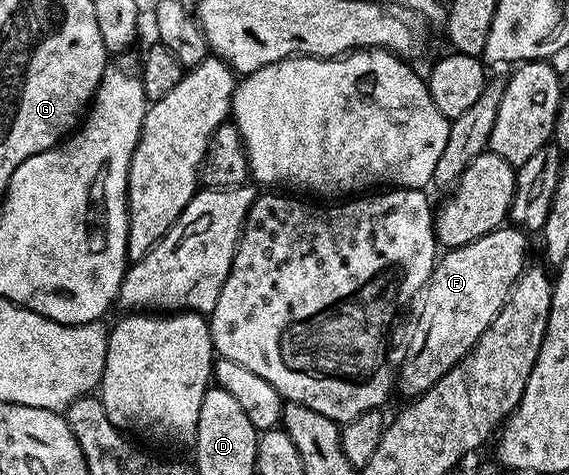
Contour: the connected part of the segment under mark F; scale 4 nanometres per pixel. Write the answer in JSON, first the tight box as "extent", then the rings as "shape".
{"extent":[398,227,527,399],"shape":[[[501,227],[462,247],[447,250],[437,260],[423,290],[420,314],[408,337],[400,369],[398,365],[399,392],[401,389],[408,399],[419,397],[475,347],[490,323],[494,323],[498,311],[502,311],[512,284],[526,268],[527,239],[523,229]]]}

